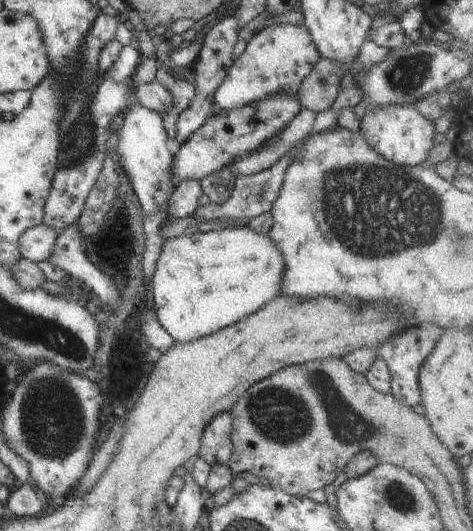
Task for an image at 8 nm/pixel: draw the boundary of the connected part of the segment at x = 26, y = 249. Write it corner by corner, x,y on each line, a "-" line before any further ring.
40,224
26,229
19,238
17,252
33,263
46,261
52,254
58,233
49,226

